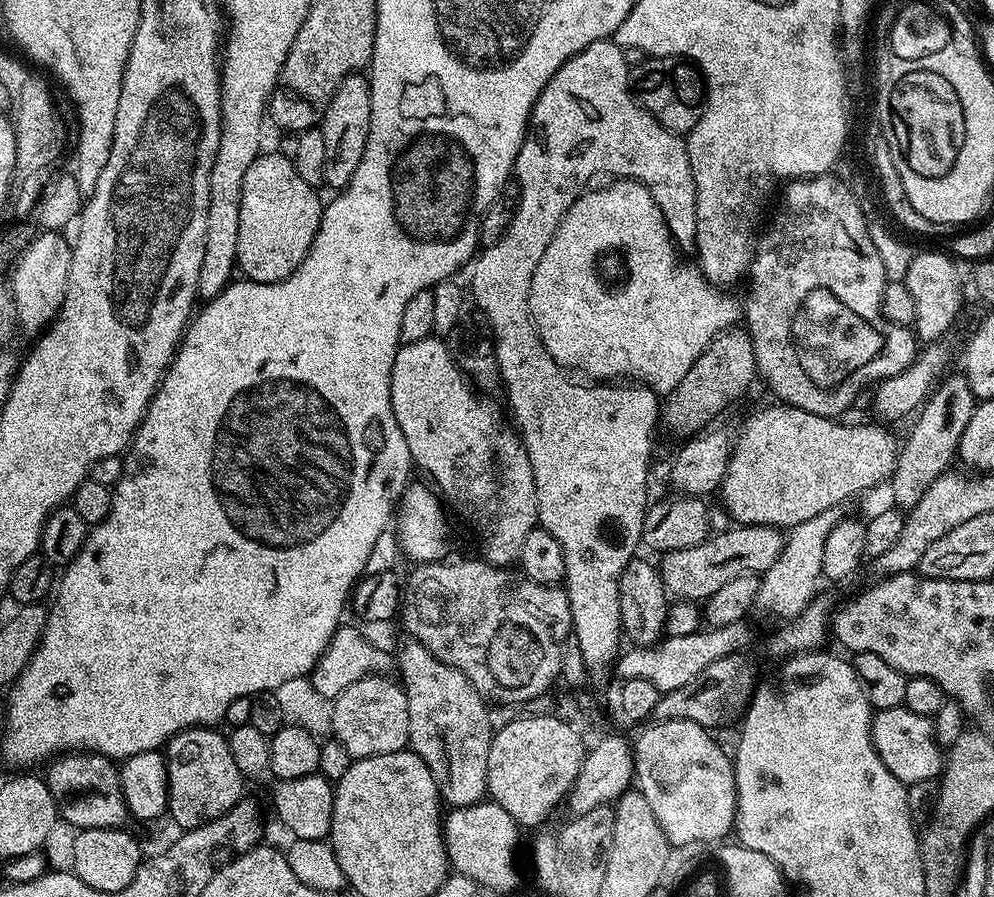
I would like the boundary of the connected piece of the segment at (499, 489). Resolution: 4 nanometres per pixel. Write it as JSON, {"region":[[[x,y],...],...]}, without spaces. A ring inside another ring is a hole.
{"region":[[[433,334],[418,342],[401,343],[397,348],[390,378],[394,418],[402,430],[402,438],[406,438],[406,446],[410,446],[413,465],[429,476],[427,479],[434,485],[443,503],[476,531],[480,539],[479,555],[490,564],[512,566],[520,559],[526,534],[530,534],[530,530],[538,524],[534,470],[523,440],[510,427],[506,416],[504,421],[503,414],[488,401],[491,399],[477,391],[457,357],[456,360],[452,357],[451,350],[444,343],[441,337]]]}

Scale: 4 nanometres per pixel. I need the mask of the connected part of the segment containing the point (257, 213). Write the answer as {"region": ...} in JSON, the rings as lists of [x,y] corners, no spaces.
{"region":[[[265,151],[242,178],[242,214],[238,214],[236,262],[247,279],[273,284],[292,276],[320,229],[322,200],[313,185],[298,174],[293,157]]]}

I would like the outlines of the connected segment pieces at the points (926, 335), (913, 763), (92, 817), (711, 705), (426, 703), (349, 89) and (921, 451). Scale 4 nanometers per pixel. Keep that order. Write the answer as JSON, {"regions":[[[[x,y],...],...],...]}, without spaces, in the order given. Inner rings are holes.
{"regions":[[[[947,251],[941,252],[919,252],[913,255],[903,280],[906,290],[910,290],[914,298],[914,335],[917,341],[924,344],[934,344],[945,339],[944,335],[951,330],[960,312],[960,306],[964,302],[964,292],[960,289],[960,272],[957,261]]],[[[903,706],[898,708],[881,708],[872,718],[872,744],[876,747],[878,758],[905,786],[923,780],[934,780],[942,772],[942,748],[936,742],[936,731],[932,728],[932,720],[922,714],[914,714]]],[[[66,752],[47,761],[47,768],[48,773],[43,773],[42,779],[48,783],[50,794],[54,794],[56,811],[63,823],[65,820],[66,823],[73,824],[73,829],[76,830],[124,828],[129,823],[128,807],[122,798],[122,790],[120,789],[120,770],[107,756],[100,756],[96,752]]],[[[733,654],[722,658],[718,662],[714,662],[703,674],[700,675],[699,680],[695,684],[690,684],[686,688],[679,688],[673,692],[663,693],[656,707],[654,713],[657,721],[684,719],[693,720],[700,723],[702,727],[709,730],[715,730],[719,724],[724,724],[727,720],[732,720],[741,715],[747,709],[753,695],[754,687],[752,688],[752,668],[744,660],[739,660],[739,655]]],[[[416,640],[405,641],[394,660],[398,672],[400,668],[399,679],[408,699],[411,751],[419,754],[429,767],[440,788],[441,801],[449,800],[452,808],[479,804],[488,791],[488,759],[494,731],[488,717],[489,705],[462,670],[446,666],[446,662],[434,658]]],[[[353,74],[341,82],[318,127],[322,142],[326,142],[324,184],[336,188],[332,190],[343,190],[350,178],[354,178],[358,162],[362,162],[362,150],[366,150],[366,138],[370,134],[370,80],[367,75]]],[[[948,374],[939,381],[938,387],[915,413],[911,421],[912,429],[909,430],[908,437],[899,445],[896,465],[890,477],[891,503],[895,507],[911,510],[914,506],[918,506],[918,502],[922,502],[922,494],[926,494],[926,490],[934,486],[938,477],[943,476],[953,467],[960,451],[962,430],[966,430],[977,403],[976,396],[970,390],[970,382],[964,375]]]]}

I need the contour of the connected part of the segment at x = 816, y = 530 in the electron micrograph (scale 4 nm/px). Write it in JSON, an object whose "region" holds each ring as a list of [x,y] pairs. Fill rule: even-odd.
{"region":[[[831,508],[822,514],[814,514],[814,518],[806,518],[806,522],[790,529],[784,542],[782,554],[778,554],[774,566],[767,568],[760,576],[760,589],[756,595],[757,609],[765,608],[766,611],[781,616],[781,621],[790,622],[794,617],[802,615],[805,608],[817,599],[816,587],[822,584],[822,546],[826,546],[826,538],[830,538],[830,530],[834,530],[834,526],[841,518],[841,509]]]}

